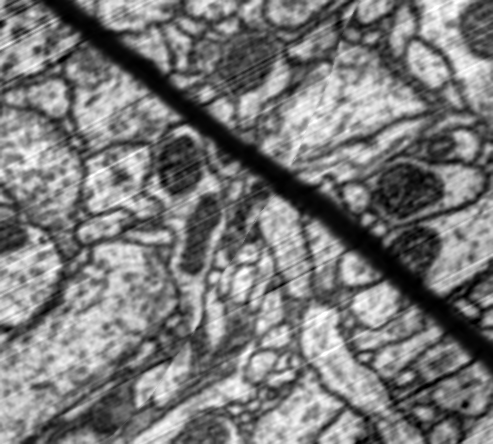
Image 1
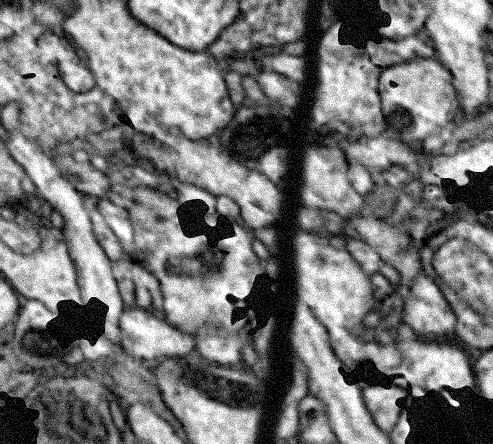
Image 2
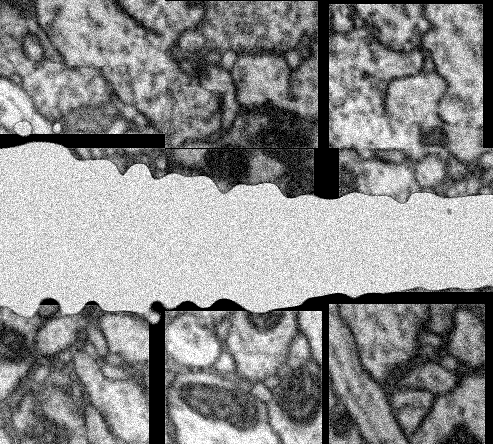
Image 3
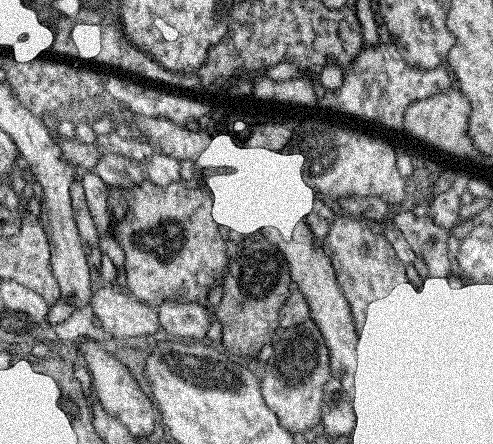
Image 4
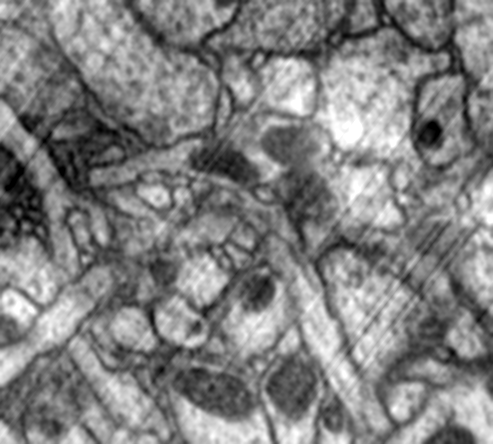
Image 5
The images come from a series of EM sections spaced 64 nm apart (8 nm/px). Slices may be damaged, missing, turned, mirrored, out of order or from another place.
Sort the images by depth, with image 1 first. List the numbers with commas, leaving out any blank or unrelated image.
1, 5, 3, 4, 2

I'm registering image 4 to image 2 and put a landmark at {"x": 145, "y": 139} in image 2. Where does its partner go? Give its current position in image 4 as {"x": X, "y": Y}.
{"x": 123, "y": 107}

